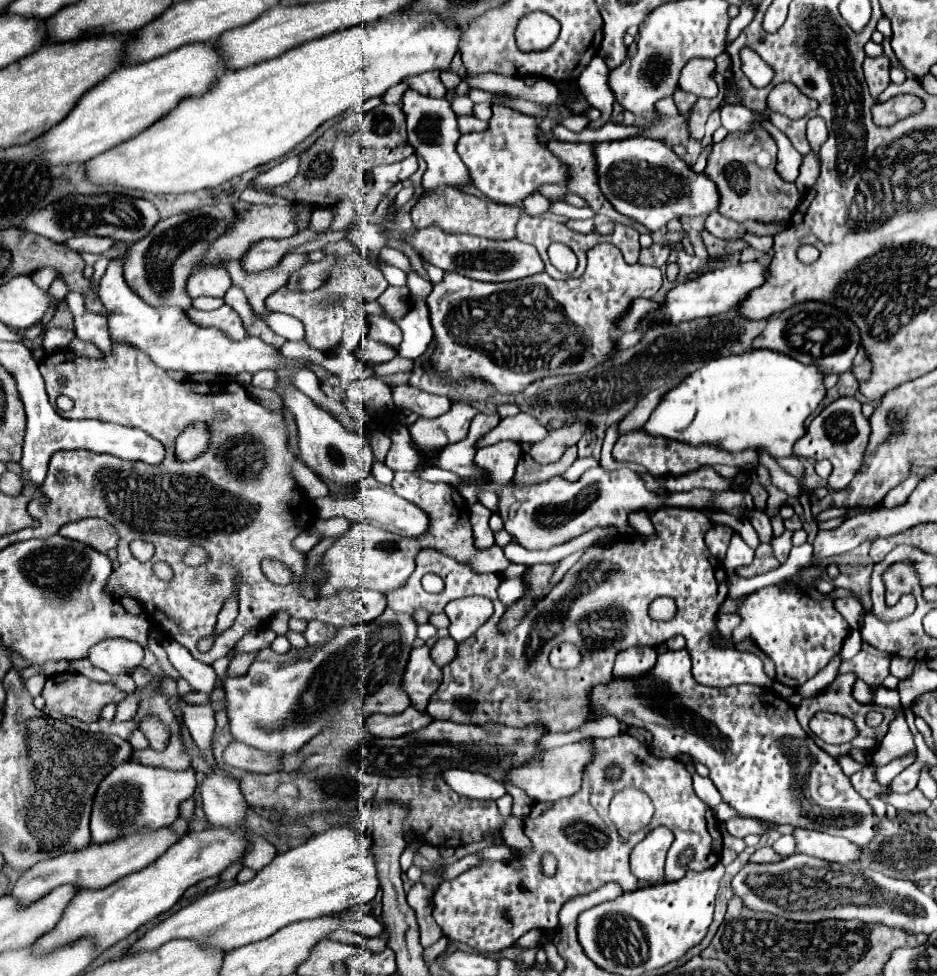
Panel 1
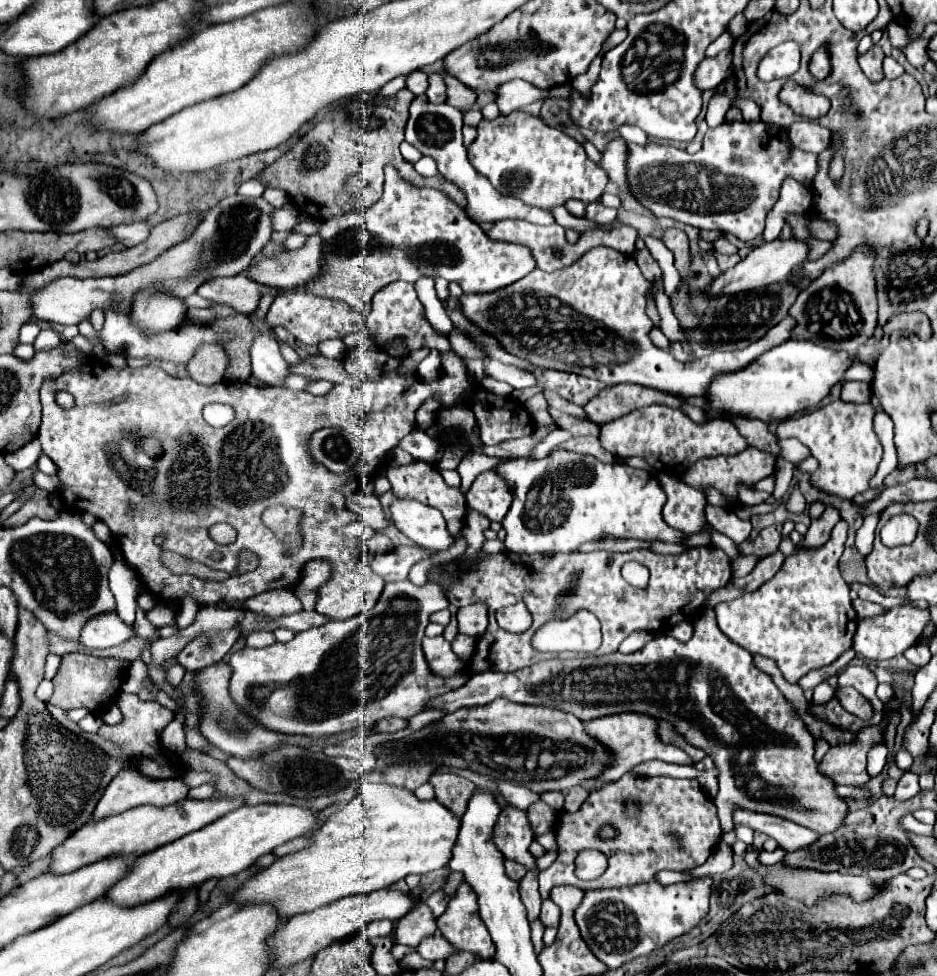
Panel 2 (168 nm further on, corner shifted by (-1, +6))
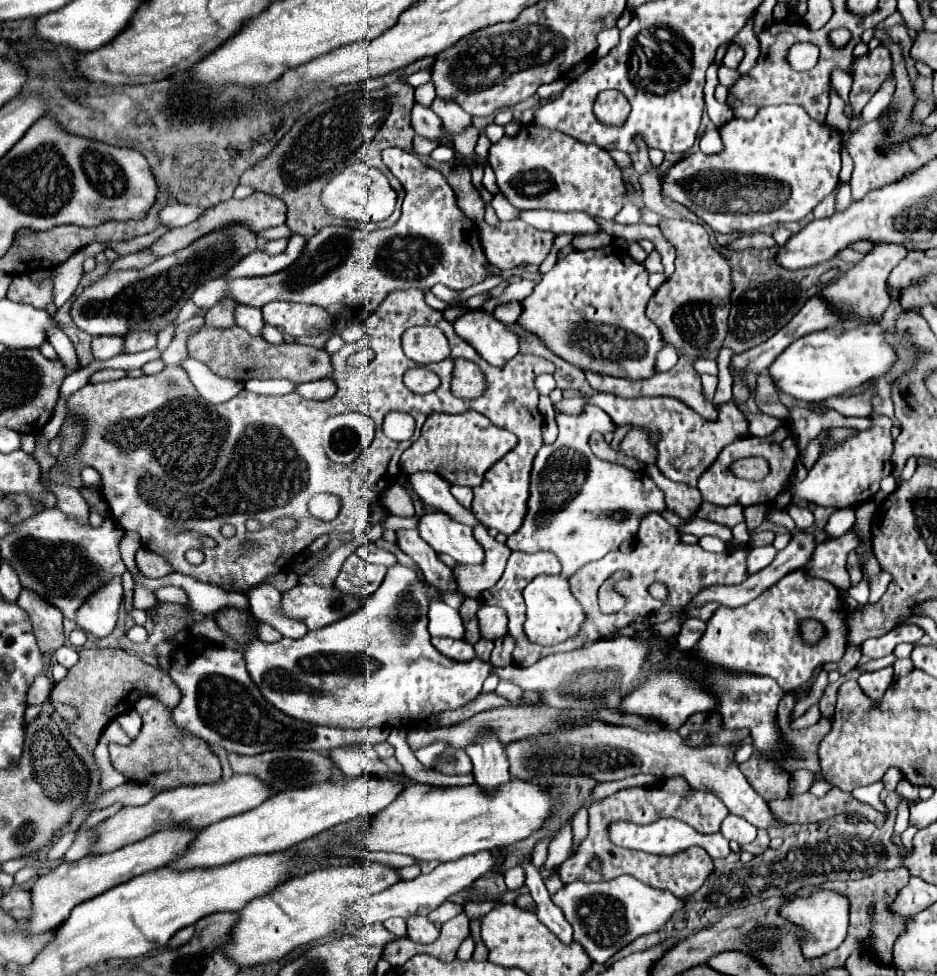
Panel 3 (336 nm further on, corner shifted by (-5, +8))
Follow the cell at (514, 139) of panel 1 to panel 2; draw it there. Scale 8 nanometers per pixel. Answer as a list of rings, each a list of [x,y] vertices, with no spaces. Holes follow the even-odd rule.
[[[513,111],[507,117],[499,115],[493,121],[483,119],[477,129],[477,139],[469,147],[469,161],[481,175],[485,175],[491,181],[491,185],[501,195],[513,195],[521,199],[523,203],[541,207],[541,209],[559,207],[569,199],[579,199],[583,203],[595,203],[605,193],[605,185],[609,181],[607,173],[601,167],[597,167],[593,161],[589,161],[581,143],[577,143],[567,133],[555,127],[549,127],[541,117],[523,113],[523,111]]]

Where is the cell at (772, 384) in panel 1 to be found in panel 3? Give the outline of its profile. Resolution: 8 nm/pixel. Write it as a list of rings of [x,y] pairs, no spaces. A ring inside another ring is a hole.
[[[859,325],[847,331],[817,331],[797,339],[793,345],[769,365],[767,373],[773,383],[785,395],[801,401],[825,401],[835,395],[843,395],[851,389],[865,387],[883,375],[893,363],[893,349],[883,339],[879,325]]]

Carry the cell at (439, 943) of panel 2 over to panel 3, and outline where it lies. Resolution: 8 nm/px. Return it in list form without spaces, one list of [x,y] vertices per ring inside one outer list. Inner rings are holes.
[[[409,917],[407,919],[407,929],[409,929],[409,939],[417,943],[433,943],[439,937],[439,931],[427,917]]]

